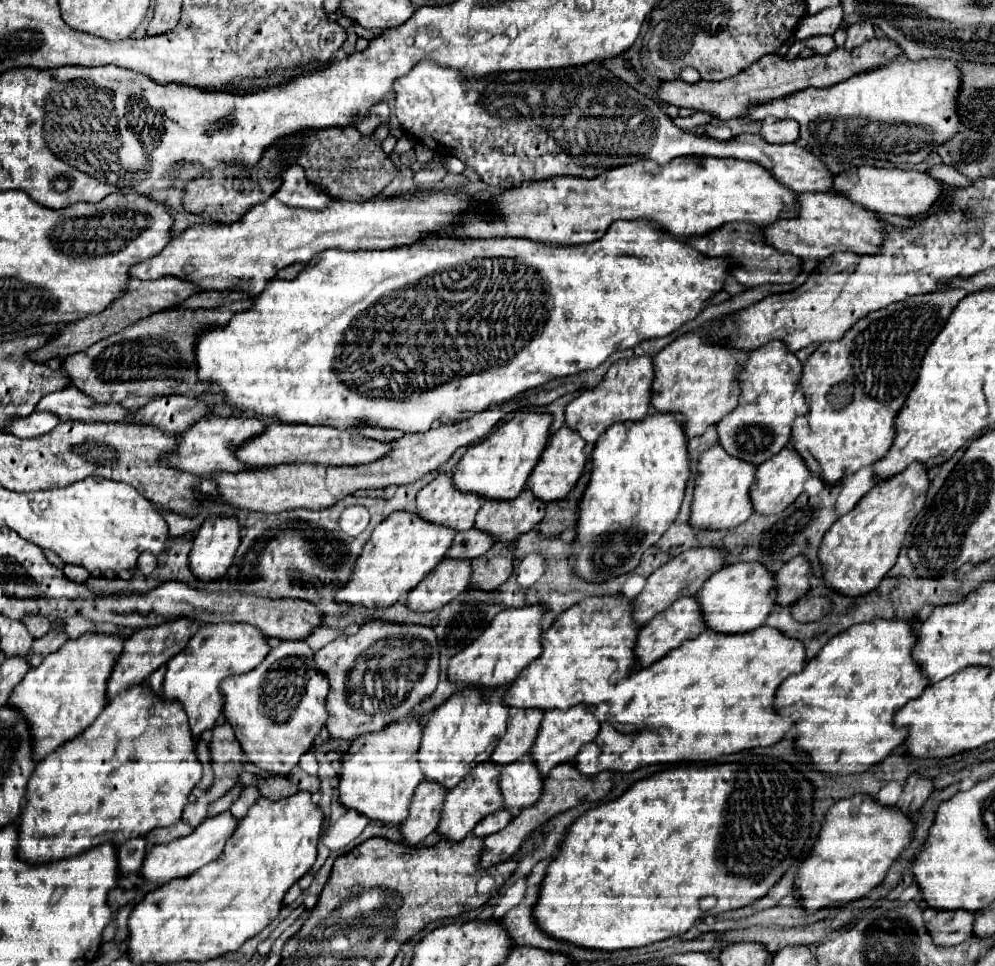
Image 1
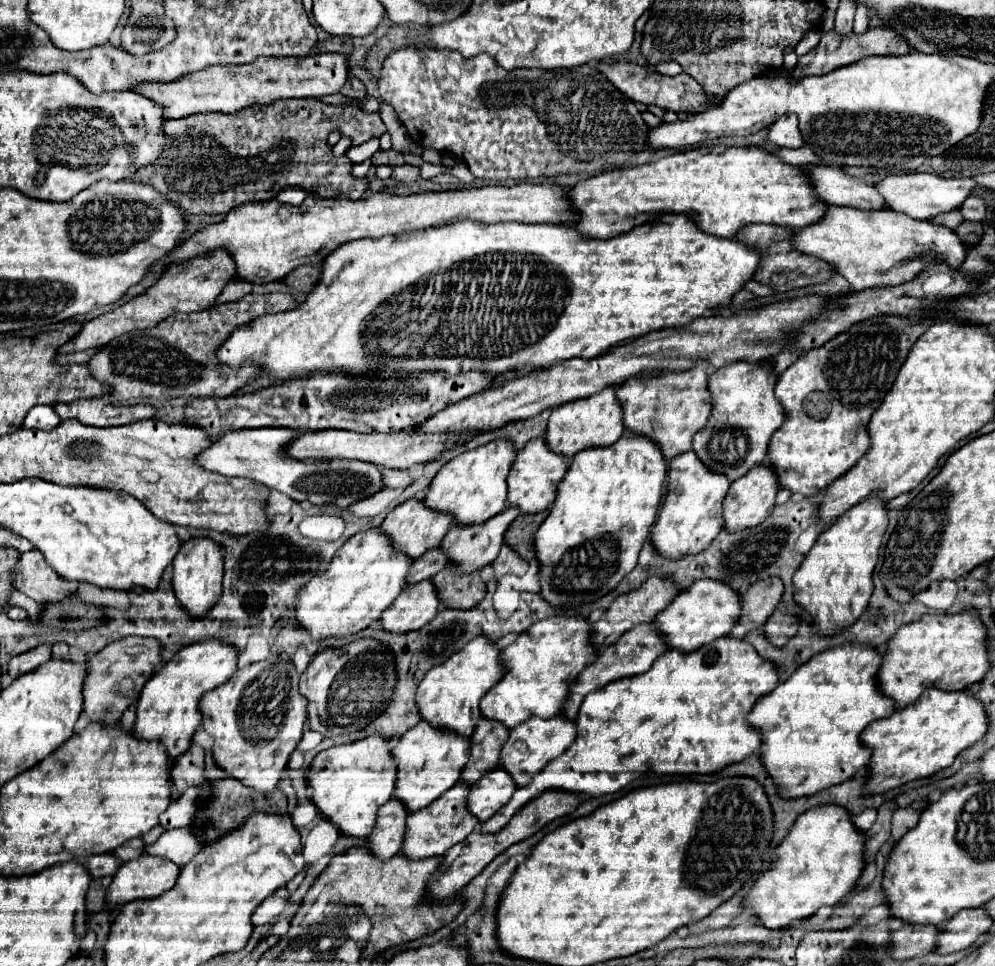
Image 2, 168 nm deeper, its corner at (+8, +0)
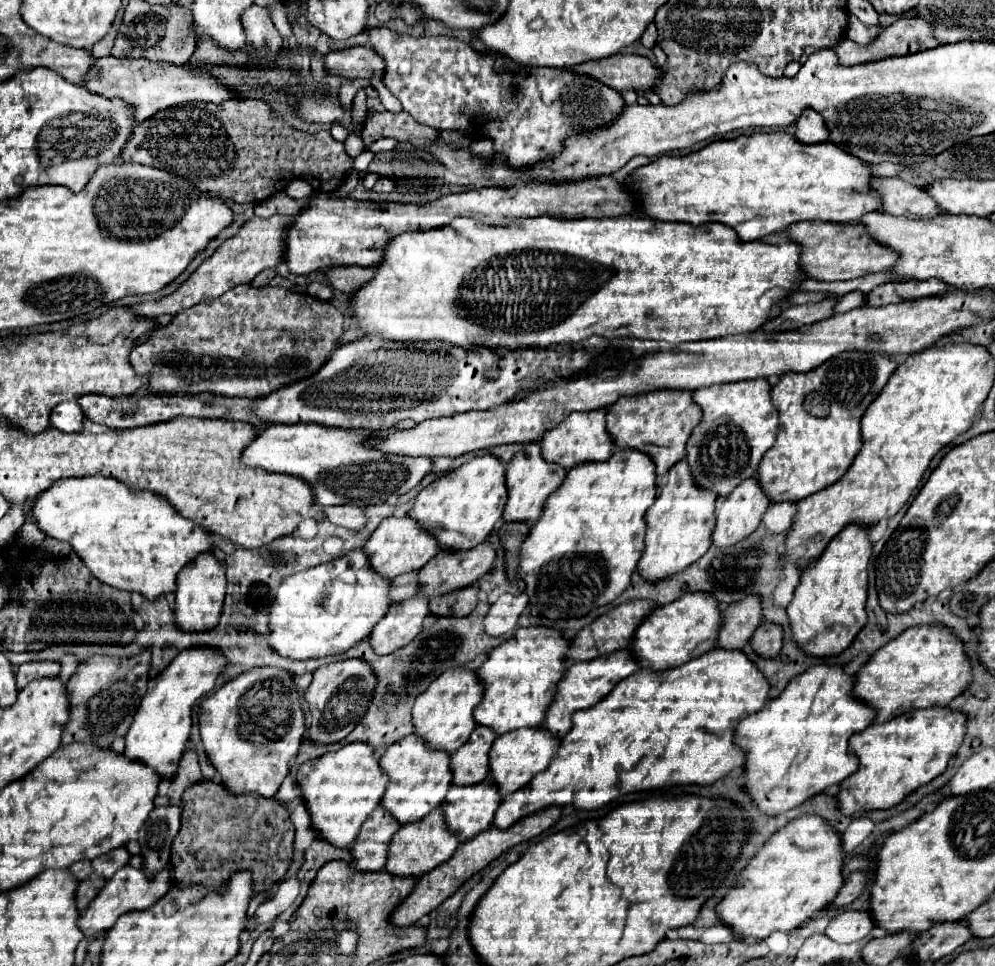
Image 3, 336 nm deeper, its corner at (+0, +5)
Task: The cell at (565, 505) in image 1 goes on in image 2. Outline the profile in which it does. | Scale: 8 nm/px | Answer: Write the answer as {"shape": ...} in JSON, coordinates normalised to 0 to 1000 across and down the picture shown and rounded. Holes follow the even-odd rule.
{"shape":[[[545,529],[539,533],[521,533],[507,552],[509,564],[513,564],[517,570],[521,570],[521,575],[527,581],[533,581],[537,577],[535,556],[549,533],[551,533],[551,529]]]}

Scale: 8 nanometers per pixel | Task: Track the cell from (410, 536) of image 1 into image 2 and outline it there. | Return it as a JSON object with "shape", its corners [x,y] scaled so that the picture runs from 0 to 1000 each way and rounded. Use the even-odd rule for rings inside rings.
{"shape":[[[372,548],[370,552],[360,552],[354,558],[350,558],[350,562],[346,562],[338,575],[334,577],[332,585],[328,587],[328,591],[320,593],[318,597],[314,597],[308,606],[304,606],[299,610],[297,616],[297,647],[302,651],[308,651],[312,655],[312,659],[316,664],[322,661],[332,661],[332,659],[350,659],[354,655],[360,655],[368,649],[372,649],[374,645],[378,645],[384,637],[386,630],[390,630],[394,626],[394,622],[402,616],[402,612],[406,610],[406,595],[410,595],[410,587],[414,585],[414,581],[404,579],[404,575],[398,575],[394,570],[394,564],[390,562],[390,558],[386,558],[386,554],[382,554],[382,548]]]}

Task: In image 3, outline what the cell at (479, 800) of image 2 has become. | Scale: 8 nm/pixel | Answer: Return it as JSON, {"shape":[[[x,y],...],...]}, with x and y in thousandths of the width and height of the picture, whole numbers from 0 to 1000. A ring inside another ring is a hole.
{"shape":[[[488,805],[486,810],[480,810],[478,814],[454,814],[454,818],[446,826],[446,847],[454,859],[462,863],[462,870],[470,870],[478,865],[484,859],[490,859],[494,855],[496,843],[503,834],[503,816]]]}

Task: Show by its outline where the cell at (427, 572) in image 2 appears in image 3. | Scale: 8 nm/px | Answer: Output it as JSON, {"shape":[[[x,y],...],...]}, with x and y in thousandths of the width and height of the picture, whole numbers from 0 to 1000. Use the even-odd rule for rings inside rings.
{"shape":[[[414,590],[410,594],[404,594],[402,598],[396,598],[394,600],[394,611],[392,611],[394,623],[406,623],[406,621],[418,617],[422,613],[420,596],[422,596],[422,590]]]}

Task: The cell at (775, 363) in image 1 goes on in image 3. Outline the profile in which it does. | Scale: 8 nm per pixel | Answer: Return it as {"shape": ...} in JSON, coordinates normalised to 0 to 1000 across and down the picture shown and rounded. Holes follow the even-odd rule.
{"shape":[[[758,391],[756,395],[730,395],[726,400],[712,400],[697,404],[695,412],[706,420],[708,433],[697,443],[691,455],[689,476],[695,484],[702,503],[720,509],[722,513],[734,511],[746,497],[760,491],[764,474],[780,458],[782,424],[774,410],[776,400],[770,391]],[[754,464],[754,472],[752,472]]]}

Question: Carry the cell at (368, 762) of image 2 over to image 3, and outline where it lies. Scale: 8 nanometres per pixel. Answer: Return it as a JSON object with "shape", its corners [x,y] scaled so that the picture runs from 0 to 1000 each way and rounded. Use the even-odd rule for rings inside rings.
{"shape":[[[368,768],[346,770],[342,776],[328,778],[322,785],[304,791],[297,807],[304,816],[314,855],[322,861],[322,867],[342,878],[354,876],[358,863],[362,863],[362,855],[382,832],[382,826],[390,816],[390,803],[382,797],[382,789]]]}

